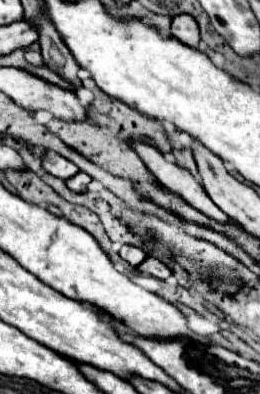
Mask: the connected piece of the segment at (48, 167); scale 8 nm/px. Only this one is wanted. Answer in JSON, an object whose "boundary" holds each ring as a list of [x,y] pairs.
{"boundary":[[[51,150],[43,156],[43,170],[55,178],[61,178],[61,180],[67,180],[79,172],[79,168],[73,162],[69,162],[67,158],[63,158]]]}

